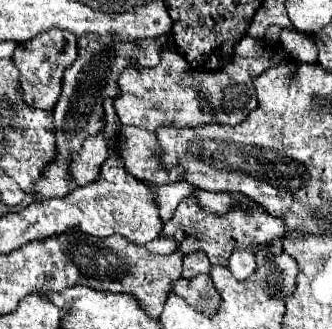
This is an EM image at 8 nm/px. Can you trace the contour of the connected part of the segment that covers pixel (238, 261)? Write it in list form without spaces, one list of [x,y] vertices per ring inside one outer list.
[[[250,247],[248,251],[234,251],[232,257],[230,257],[230,263],[228,263],[228,269],[232,271],[232,275],[236,279],[246,279],[254,273],[254,267],[256,267],[256,261],[254,261],[254,251],[256,247]]]

